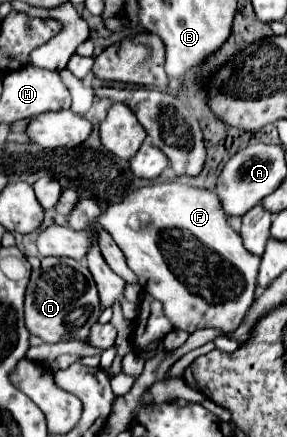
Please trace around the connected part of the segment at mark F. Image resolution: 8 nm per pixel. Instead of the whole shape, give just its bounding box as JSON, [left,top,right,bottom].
[96,183,260,333]

